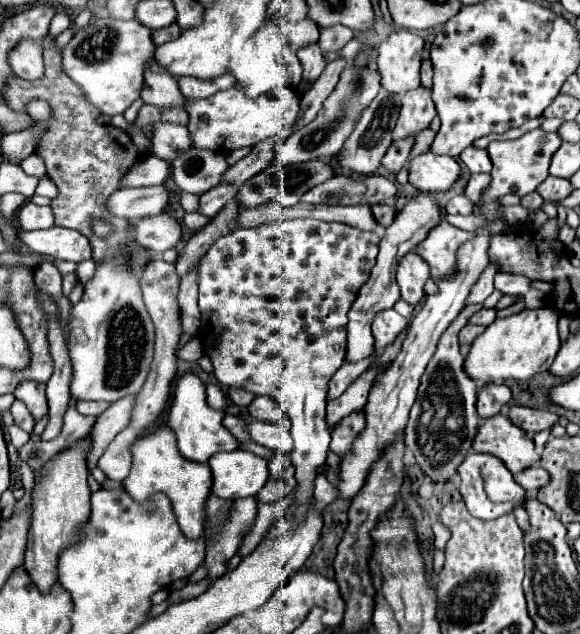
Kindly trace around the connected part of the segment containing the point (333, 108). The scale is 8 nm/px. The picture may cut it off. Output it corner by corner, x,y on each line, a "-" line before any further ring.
347,67
339,79
339,87
335,87
331,97
323,105
323,111
319,111
319,115
309,125
297,129
291,137
287,137
283,143
279,143
275,147
275,161
273,163
287,167
293,163
313,161
319,155
335,155
335,151
341,151
345,139
351,135
351,131
353,131
357,119
361,117
363,109
379,93
379,87
381,85
379,85
379,73
377,71
371,71
371,69
355,71
353,67

